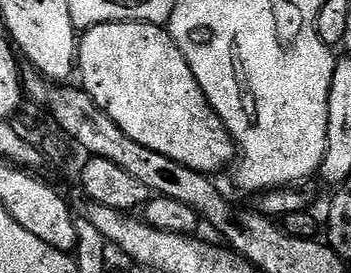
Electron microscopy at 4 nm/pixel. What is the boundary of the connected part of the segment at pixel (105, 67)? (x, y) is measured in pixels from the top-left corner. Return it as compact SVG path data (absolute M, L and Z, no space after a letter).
M120 22L86 29L77 44L77 76L83 79L83 91L109 114L109 118L113 118L113 122L117 122L117 126L121 126L121 130L125 130L125 134L129 134L129 138L133 138L133 142L141 142L141 146L149 146L149 150L157 150L157 154L165 154L165 158L173 158L173 162L181 162L181 166L208 174L216 174L236 159L237 145L229 130L213 106L209 106L197 78L193 78L185 54L181 54L175 45L170 31L160 25Z

